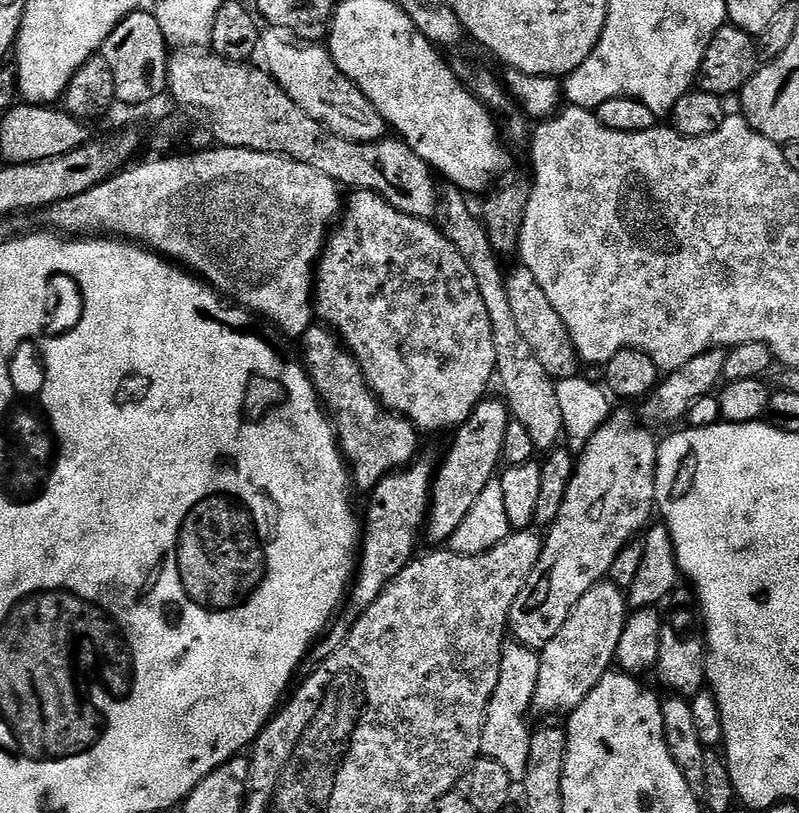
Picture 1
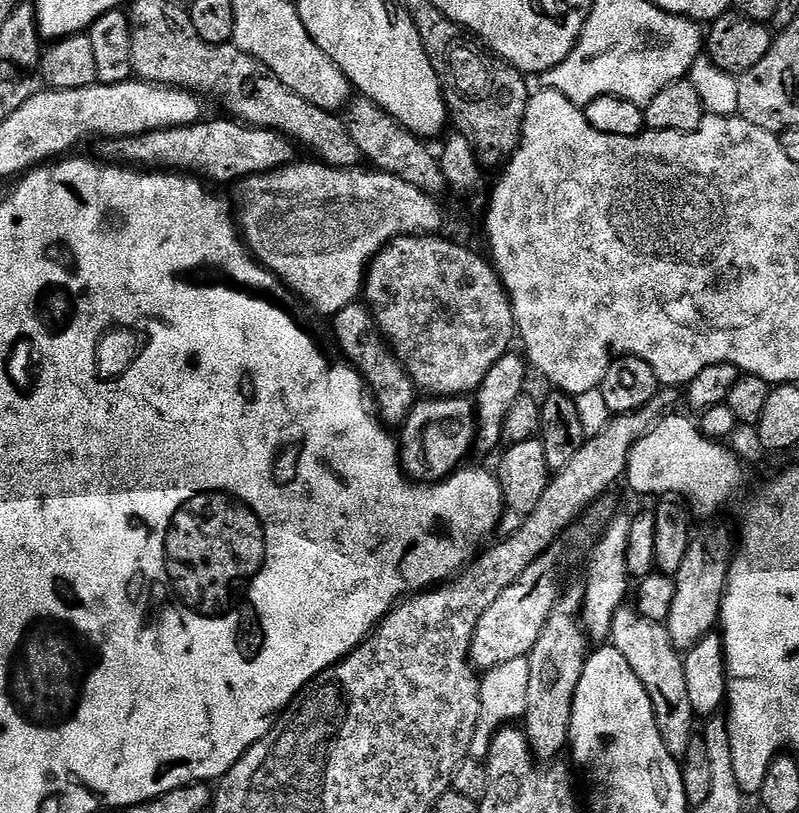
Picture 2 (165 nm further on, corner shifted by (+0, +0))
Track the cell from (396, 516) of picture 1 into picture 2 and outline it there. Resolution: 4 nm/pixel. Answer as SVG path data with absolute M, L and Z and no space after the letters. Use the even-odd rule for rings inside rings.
M468 396L420 398L398 432L400 467L417 482L446 480L467 461L475 442L476 405Z

